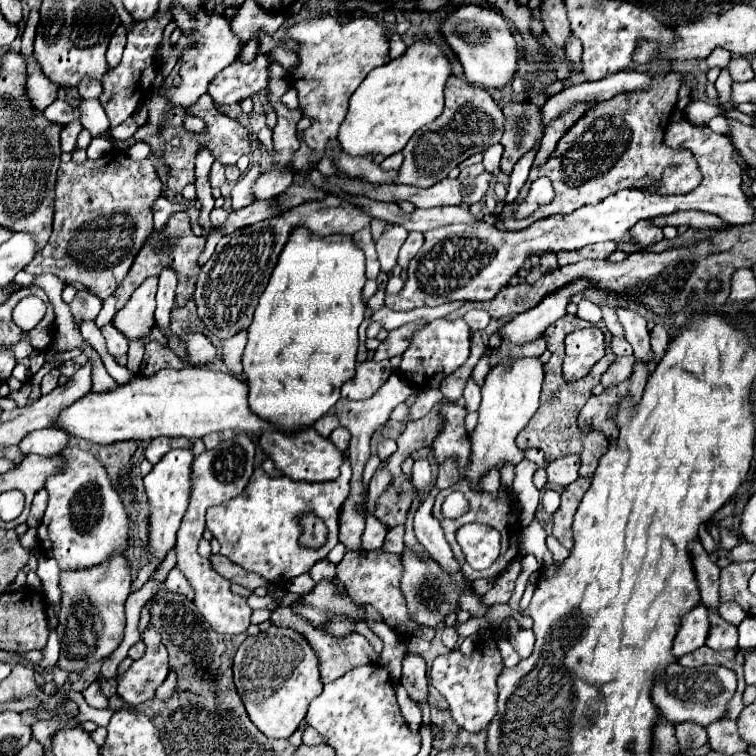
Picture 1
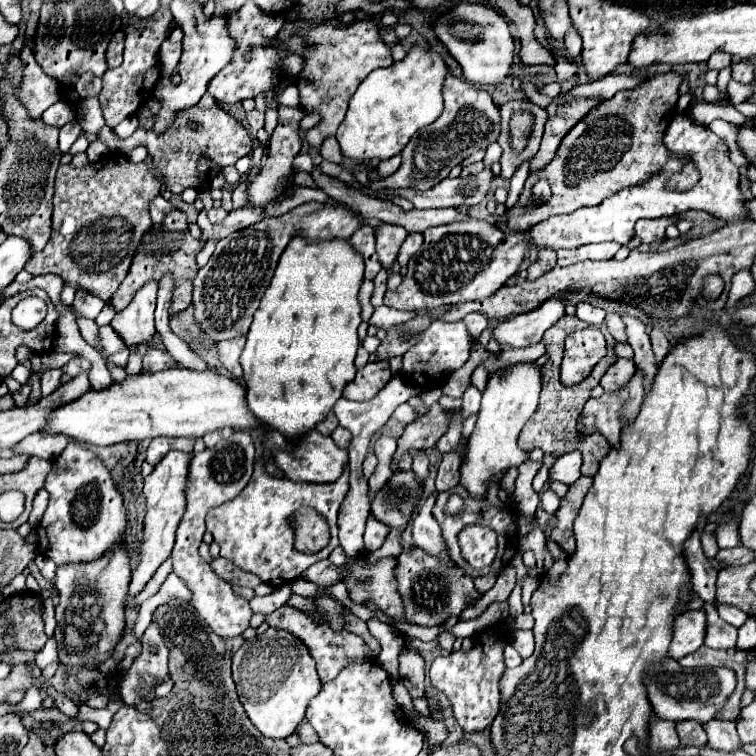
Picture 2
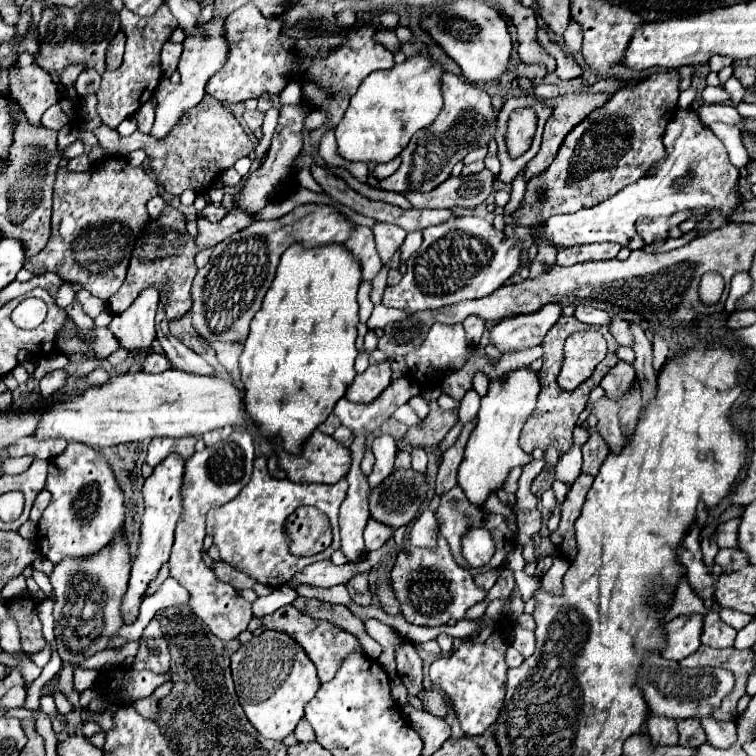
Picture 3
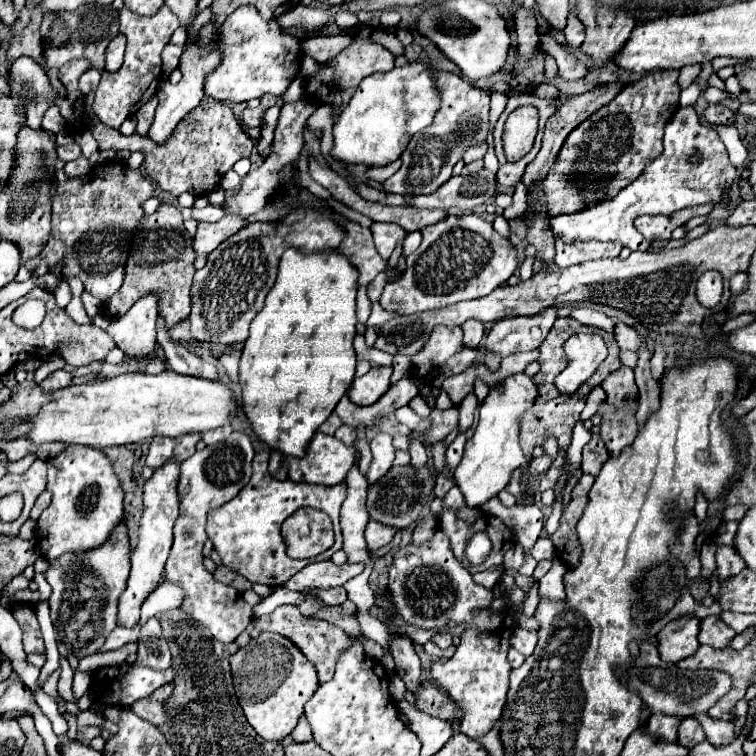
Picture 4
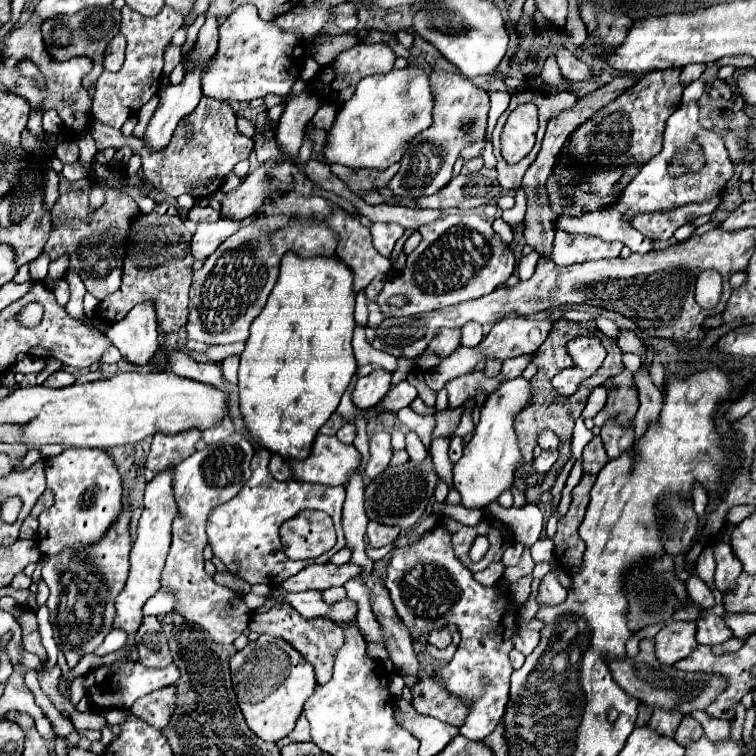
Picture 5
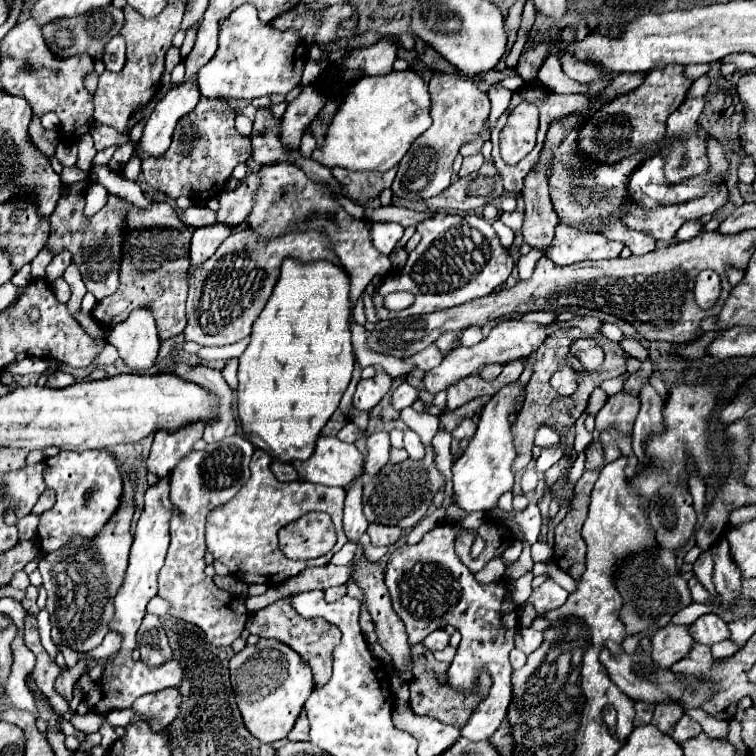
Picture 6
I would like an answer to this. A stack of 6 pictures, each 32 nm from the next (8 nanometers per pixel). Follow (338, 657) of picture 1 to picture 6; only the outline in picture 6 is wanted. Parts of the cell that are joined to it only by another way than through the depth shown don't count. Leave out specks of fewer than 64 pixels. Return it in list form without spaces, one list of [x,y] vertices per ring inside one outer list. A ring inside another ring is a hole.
[[[280,598],[278,602],[270,604],[268,608],[250,614],[246,628],[250,634],[276,638],[276,640],[288,644],[292,650],[296,650],[310,664],[310,668],[314,672],[316,686],[324,686],[330,680],[330,676],[332,676],[332,650],[342,640],[342,632],[338,626],[330,624],[328,620],[320,620],[320,618],[306,620],[290,606],[290,598]]]

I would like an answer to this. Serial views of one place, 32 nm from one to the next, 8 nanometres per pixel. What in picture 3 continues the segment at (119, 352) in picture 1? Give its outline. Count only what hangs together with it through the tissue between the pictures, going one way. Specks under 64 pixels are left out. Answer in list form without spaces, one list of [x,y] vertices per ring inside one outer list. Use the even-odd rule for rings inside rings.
[[[96,328],[94,330],[94,342],[88,342],[88,344],[96,352],[98,358],[106,358],[106,356],[110,356],[112,352],[116,352],[120,348],[120,344],[112,336],[110,328]]]

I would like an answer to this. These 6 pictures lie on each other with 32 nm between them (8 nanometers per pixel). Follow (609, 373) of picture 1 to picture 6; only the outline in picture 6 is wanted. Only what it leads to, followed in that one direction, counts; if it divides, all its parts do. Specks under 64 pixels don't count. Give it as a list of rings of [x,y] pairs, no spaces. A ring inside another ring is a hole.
[[[620,390],[618,394],[610,396],[608,402],[604,404],[604,408],[596,414],[595,426],[598,430],[614,426],[614,428],[622,430],[624,434],[630,434],[638,408],[640,408],[638,396]]]

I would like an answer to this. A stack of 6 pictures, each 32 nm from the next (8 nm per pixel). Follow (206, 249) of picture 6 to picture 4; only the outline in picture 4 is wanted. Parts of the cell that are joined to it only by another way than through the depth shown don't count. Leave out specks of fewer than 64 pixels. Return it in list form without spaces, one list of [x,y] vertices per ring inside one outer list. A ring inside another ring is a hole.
[[[226,214],[220,222],[198,222],[198,232],[194,236],[194,248],[196,254],[206,254],[216,248],[216,244],[224,242],[232,234],[236,234],[246,220],[240,220],[240,216]]]

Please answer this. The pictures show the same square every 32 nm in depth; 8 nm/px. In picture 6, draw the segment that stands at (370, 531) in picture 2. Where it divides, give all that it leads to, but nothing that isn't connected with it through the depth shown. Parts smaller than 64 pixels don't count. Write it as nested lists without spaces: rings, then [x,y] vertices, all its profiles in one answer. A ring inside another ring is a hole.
[[[370,524],[368,536],[372,546],[392,546],[400,538],[402,530],[398,526],[382,526],[382,524]]]

